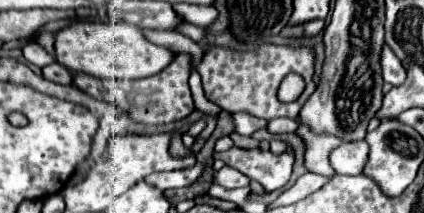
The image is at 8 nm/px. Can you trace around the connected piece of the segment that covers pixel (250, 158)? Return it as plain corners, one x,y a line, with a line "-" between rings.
232,146
224,154
214,152
214,160
222,160
226,166
242,172
250,180
260,182
266,192
274,192
288,184
292,174
294,154
288,150
276,156
270,150
262,150
262,148
242,150

